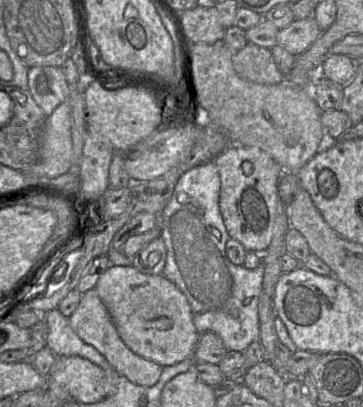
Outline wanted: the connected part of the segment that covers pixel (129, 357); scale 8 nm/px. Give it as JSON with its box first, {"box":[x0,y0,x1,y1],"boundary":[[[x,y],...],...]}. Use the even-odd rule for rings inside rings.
{"box":[68,288,163,387],"boundary":[[[95,288],[82,294],[78,307],[68,319],[75,333],[101,353],[117,373],[143,387],[151,387],[158,382],[163,367],[135,354],[125,345]]]}

